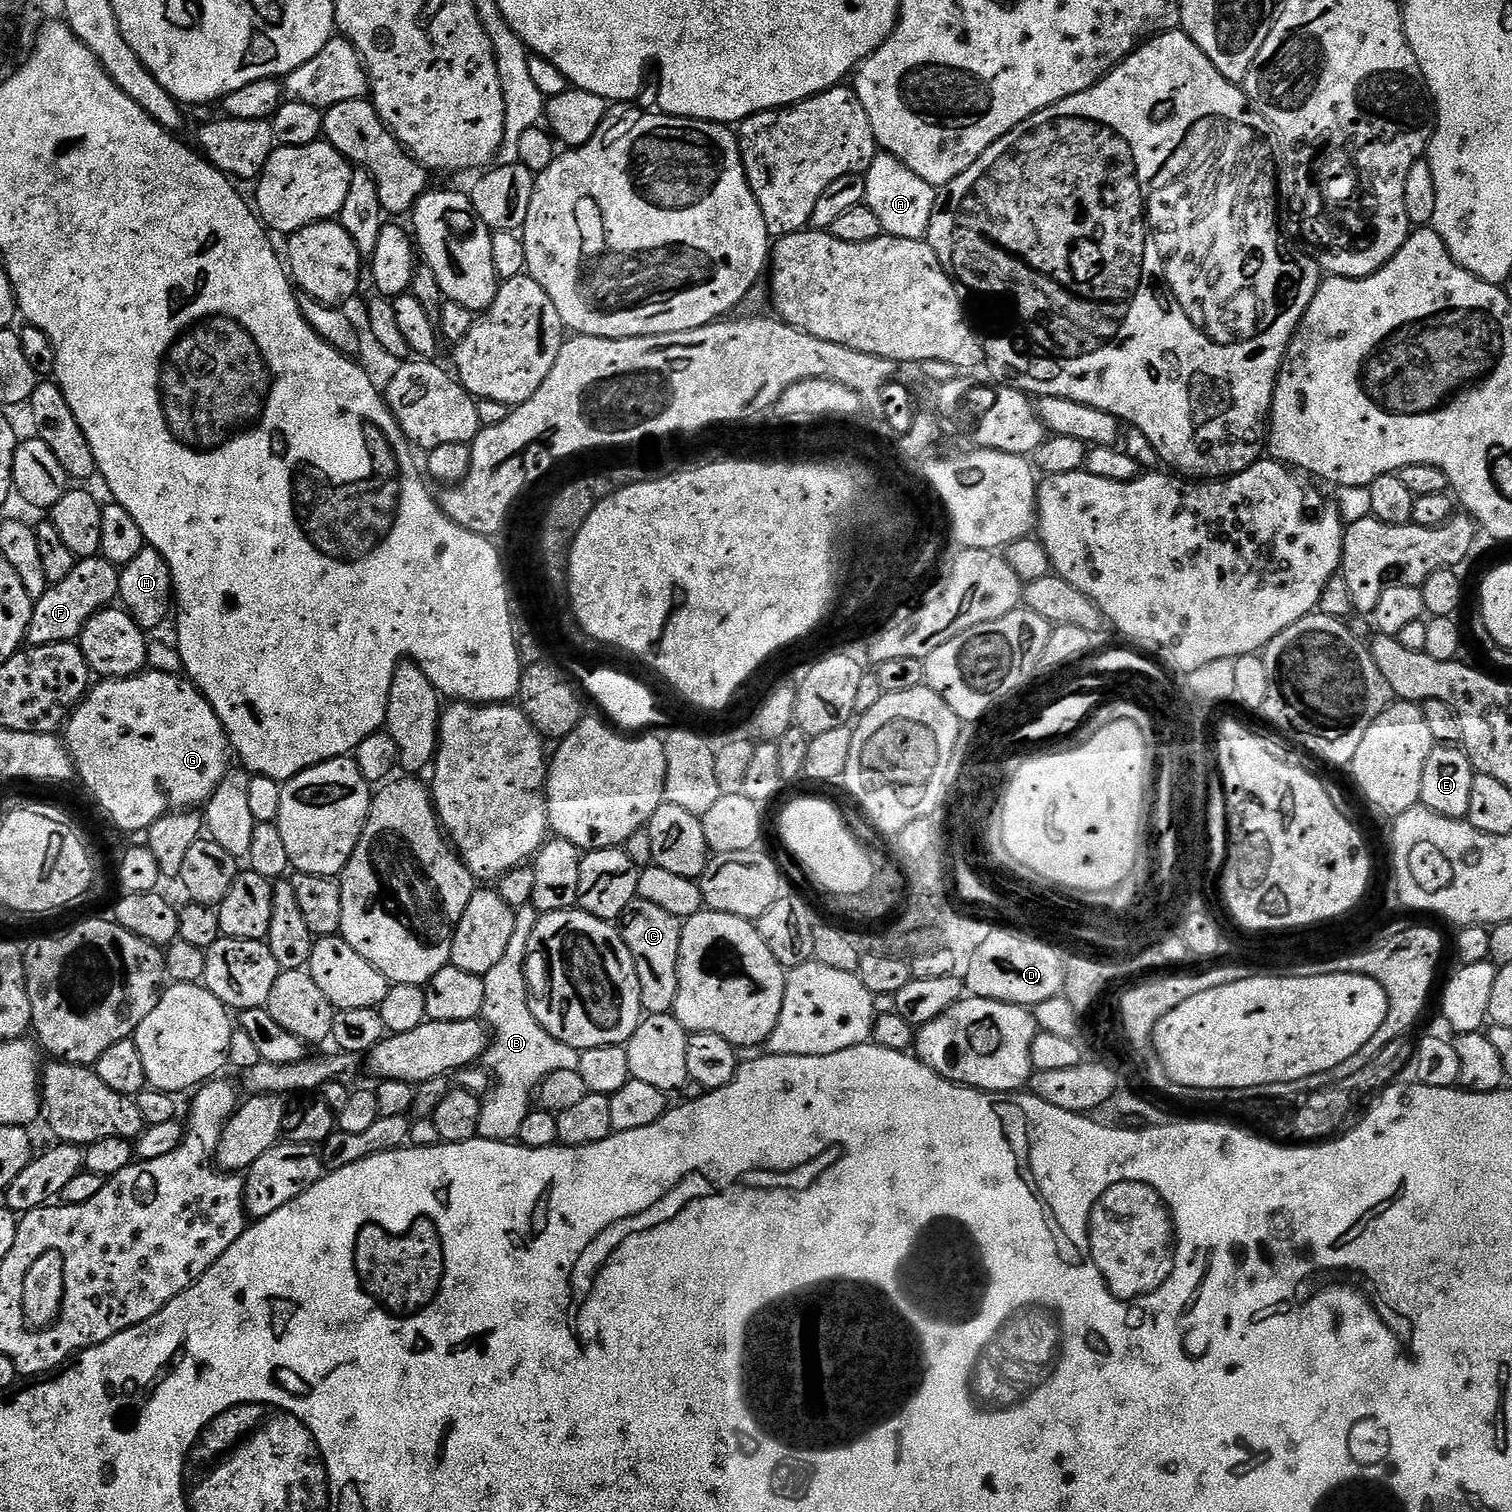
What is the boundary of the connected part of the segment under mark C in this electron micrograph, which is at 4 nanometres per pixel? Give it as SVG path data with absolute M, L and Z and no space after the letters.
M637 898L630 902L630 906L626 906L618 927L620 937L626 942L638 970L644 1012L654 1016L671 1013L676 1007L678 994L678 950L682 938L682 921L667 910L654 906L654 902Z

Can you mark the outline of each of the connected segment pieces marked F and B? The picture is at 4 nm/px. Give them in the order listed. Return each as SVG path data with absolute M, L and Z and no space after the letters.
M101 555L77 559L74 570L70 570L67 578L62 578L62 582L57 584L49 584L42 598L33 603L27 643L35 646L79 641L91 616L109 607L119 594L120 568L117 565Z
M529 906L516 909L514 935L510 937L510 946L502 954L498 966L486 973L486 1002L482 1020L490 1029L488 1051L482 1057L483 1067L487 1068L494 1087L487 1093L480 1109L478 1136L482 1140L515 1141L522 1130L522 1122L534 1104L534 1093L540 1083L554 1070L577 1070L580 1067L581 1049L566 1046L558 1042L534 1018L528 1005L528 987L524 977L526 946L530 946L530 934L538 919L535 908Z

